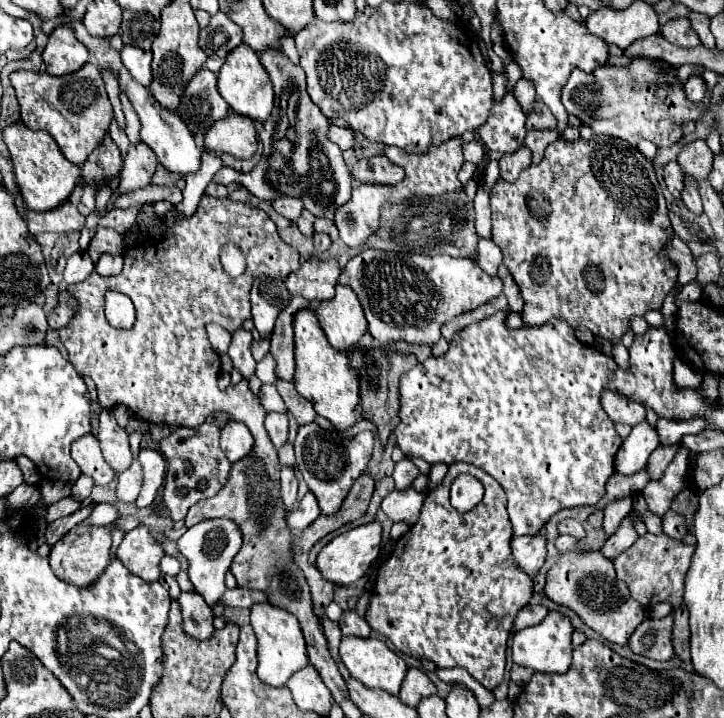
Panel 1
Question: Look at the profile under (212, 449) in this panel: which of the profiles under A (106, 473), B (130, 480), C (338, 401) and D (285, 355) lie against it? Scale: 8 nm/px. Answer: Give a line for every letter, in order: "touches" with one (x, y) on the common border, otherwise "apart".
A: apart
B: apart
C: apart
D: apart

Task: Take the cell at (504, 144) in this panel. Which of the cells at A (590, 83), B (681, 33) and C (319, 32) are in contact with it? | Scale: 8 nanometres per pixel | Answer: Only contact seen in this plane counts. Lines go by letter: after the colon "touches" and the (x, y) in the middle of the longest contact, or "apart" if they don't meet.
A: apart
B: apart
C: touches (486, 118)

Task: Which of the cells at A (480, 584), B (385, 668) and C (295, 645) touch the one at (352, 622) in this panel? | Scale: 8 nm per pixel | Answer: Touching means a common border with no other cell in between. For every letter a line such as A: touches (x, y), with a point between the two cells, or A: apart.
A: touches (368, 623)
B: touches (356, 635)
C: apart

